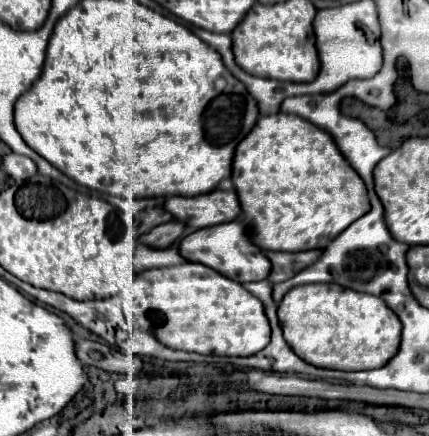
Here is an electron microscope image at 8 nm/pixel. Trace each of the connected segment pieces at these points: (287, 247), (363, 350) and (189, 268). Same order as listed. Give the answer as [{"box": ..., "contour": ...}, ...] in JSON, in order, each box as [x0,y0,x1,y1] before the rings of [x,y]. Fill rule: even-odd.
[{"box":[232,112,370,252],"contour":[[[286,112],[260,116],[248,136],[240,140],[232,158],[232,182],[242,206],[246,232],[262,250],[300,252],[326,248],[342,230],[370,210],[362,178],[346,164],[332,138],[312,122]]]},{"box":[278,284,400,370],"contour":[[[304,284],[292,288],[278,304],[284,340],[308,364],[330,370],[374,370],[384,366],[400,344],[398,316],[376,296],[336,284]]]},{"box":[132,262,270,356],"contour":[[[182,262],[178,266],[140,272],[132,280],[132,296],[138,306],[136,326],[174,350],[216,356],[252,356],[270,340],[270,324],[260,300],[242,284],[204,264]]]}]

